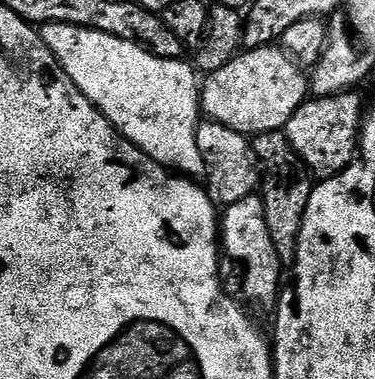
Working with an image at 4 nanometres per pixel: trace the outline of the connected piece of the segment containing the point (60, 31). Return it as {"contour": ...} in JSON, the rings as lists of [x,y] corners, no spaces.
{"contour":[[[48,24],[39,30],[41,39],[50,47],[54,59],[66,71],[66,75],[94,103],[108,122],[130,143],[134,143],[150,159],[154,159],[165,169],[173,170],[193,179],[204,177],[202,151],[198,151],[198,135],[196,128],[202,120],[200,107],[201,82],[198,73],[187,60],[162,59],[142,46],[126,39],[118,39],[114,35],[97,33],[95,29],[83,29],[70,24]]]}

